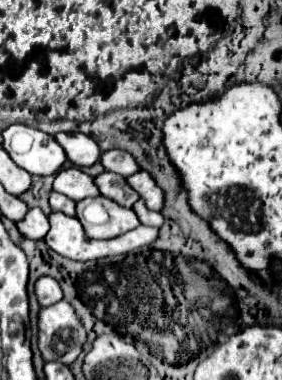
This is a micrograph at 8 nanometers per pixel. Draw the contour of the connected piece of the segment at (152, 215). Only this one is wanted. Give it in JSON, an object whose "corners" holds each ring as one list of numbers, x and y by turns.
{"corners":[[141,199,131,209,137,213,141,225,151,225,151,227,161,227,163,225,163,215,157,213,157,211,149,211]]}

